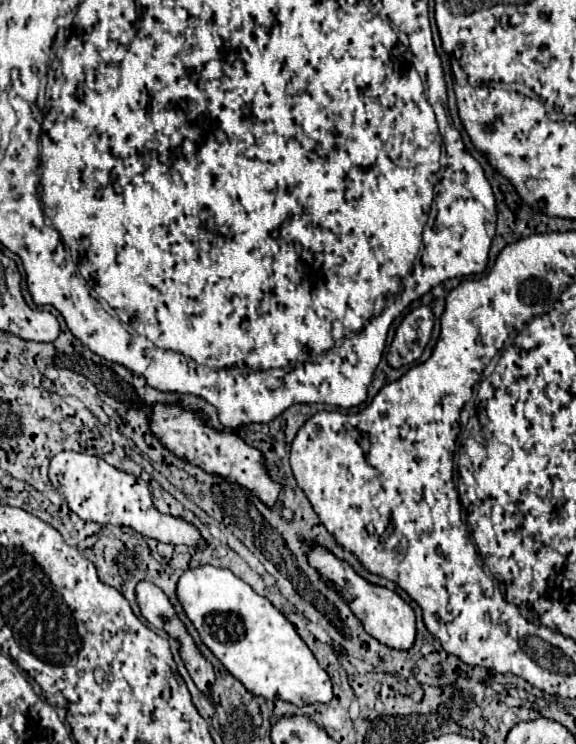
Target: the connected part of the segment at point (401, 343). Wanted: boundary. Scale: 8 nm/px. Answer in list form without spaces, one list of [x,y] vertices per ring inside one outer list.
[[[430,307],[412,309],[396,329],[394,341],[386,355],[388,365],[400,369],[404,365],[414,363],[422,355],[426,343],[430,341],[432,325],[434,325],[434,315]]]

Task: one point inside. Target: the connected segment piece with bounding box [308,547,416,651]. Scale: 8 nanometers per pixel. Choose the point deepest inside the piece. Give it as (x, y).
(385, 616)

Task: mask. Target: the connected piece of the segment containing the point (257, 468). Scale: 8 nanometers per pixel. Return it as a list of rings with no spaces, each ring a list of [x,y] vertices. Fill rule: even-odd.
[[[164,405],[154,407],[150,427],[152,427],[152,433],[162,441],[162,445],[174,451],[178,457],[186,457],[190,463],[204,467],[204,471],[208,473],[224,475],[226,479],[232,479],[234,483],[248,487],[254,495],[258,495],[268,505],[276,503],[282,487],[268,477],[262,453],[246,445],[236,433],[218,433],[206,427],[196,413],[190,413],[178,407],[164,407]]]

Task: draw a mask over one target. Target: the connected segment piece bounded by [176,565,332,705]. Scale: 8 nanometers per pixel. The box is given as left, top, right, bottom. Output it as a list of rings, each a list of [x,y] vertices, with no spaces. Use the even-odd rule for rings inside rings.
[[[214,565],[188,569],[180,577],[176,593],[206,647],[252,695],[278,697],[294,705],[328,703],[332,699],[328,673],[318,665],[294,625],[230,569]]]

